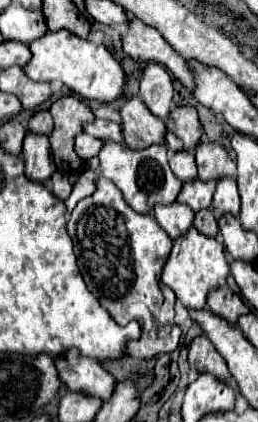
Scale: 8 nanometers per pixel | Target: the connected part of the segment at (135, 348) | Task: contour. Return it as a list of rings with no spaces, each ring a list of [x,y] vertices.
[[[99,176],[95,192],[81,198],[71,212],[67,232],[75,246],[79,272],[89,292],[101,302],[119,326],[127,326],[133,318],[141,322],[141,338],[127,340],[125,354],[135,358],[155,358],[173,352],[179,346],[181,328],[173,322],[173,308],[165,308],[161,292],[161,270],[171,252],[171,238],[161,230],[151,214],[139,214],[127,206],[117,186]]]

